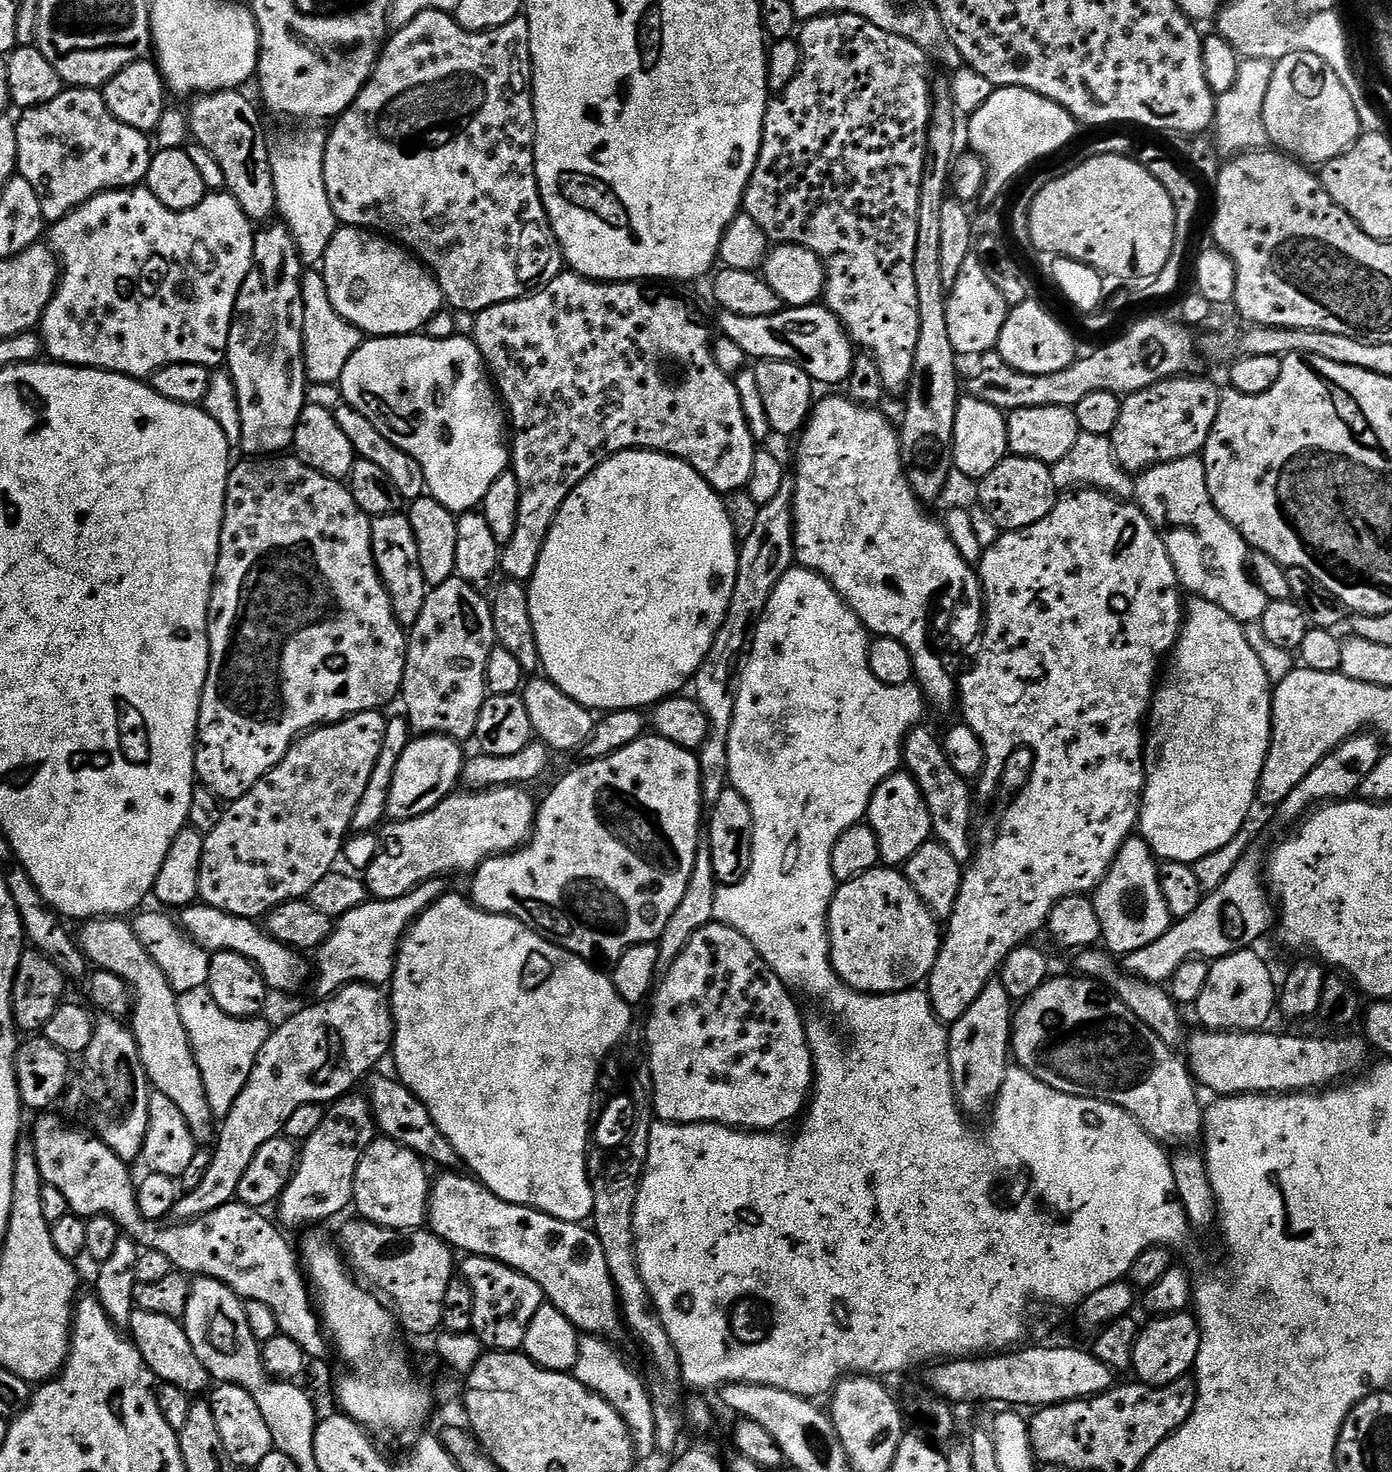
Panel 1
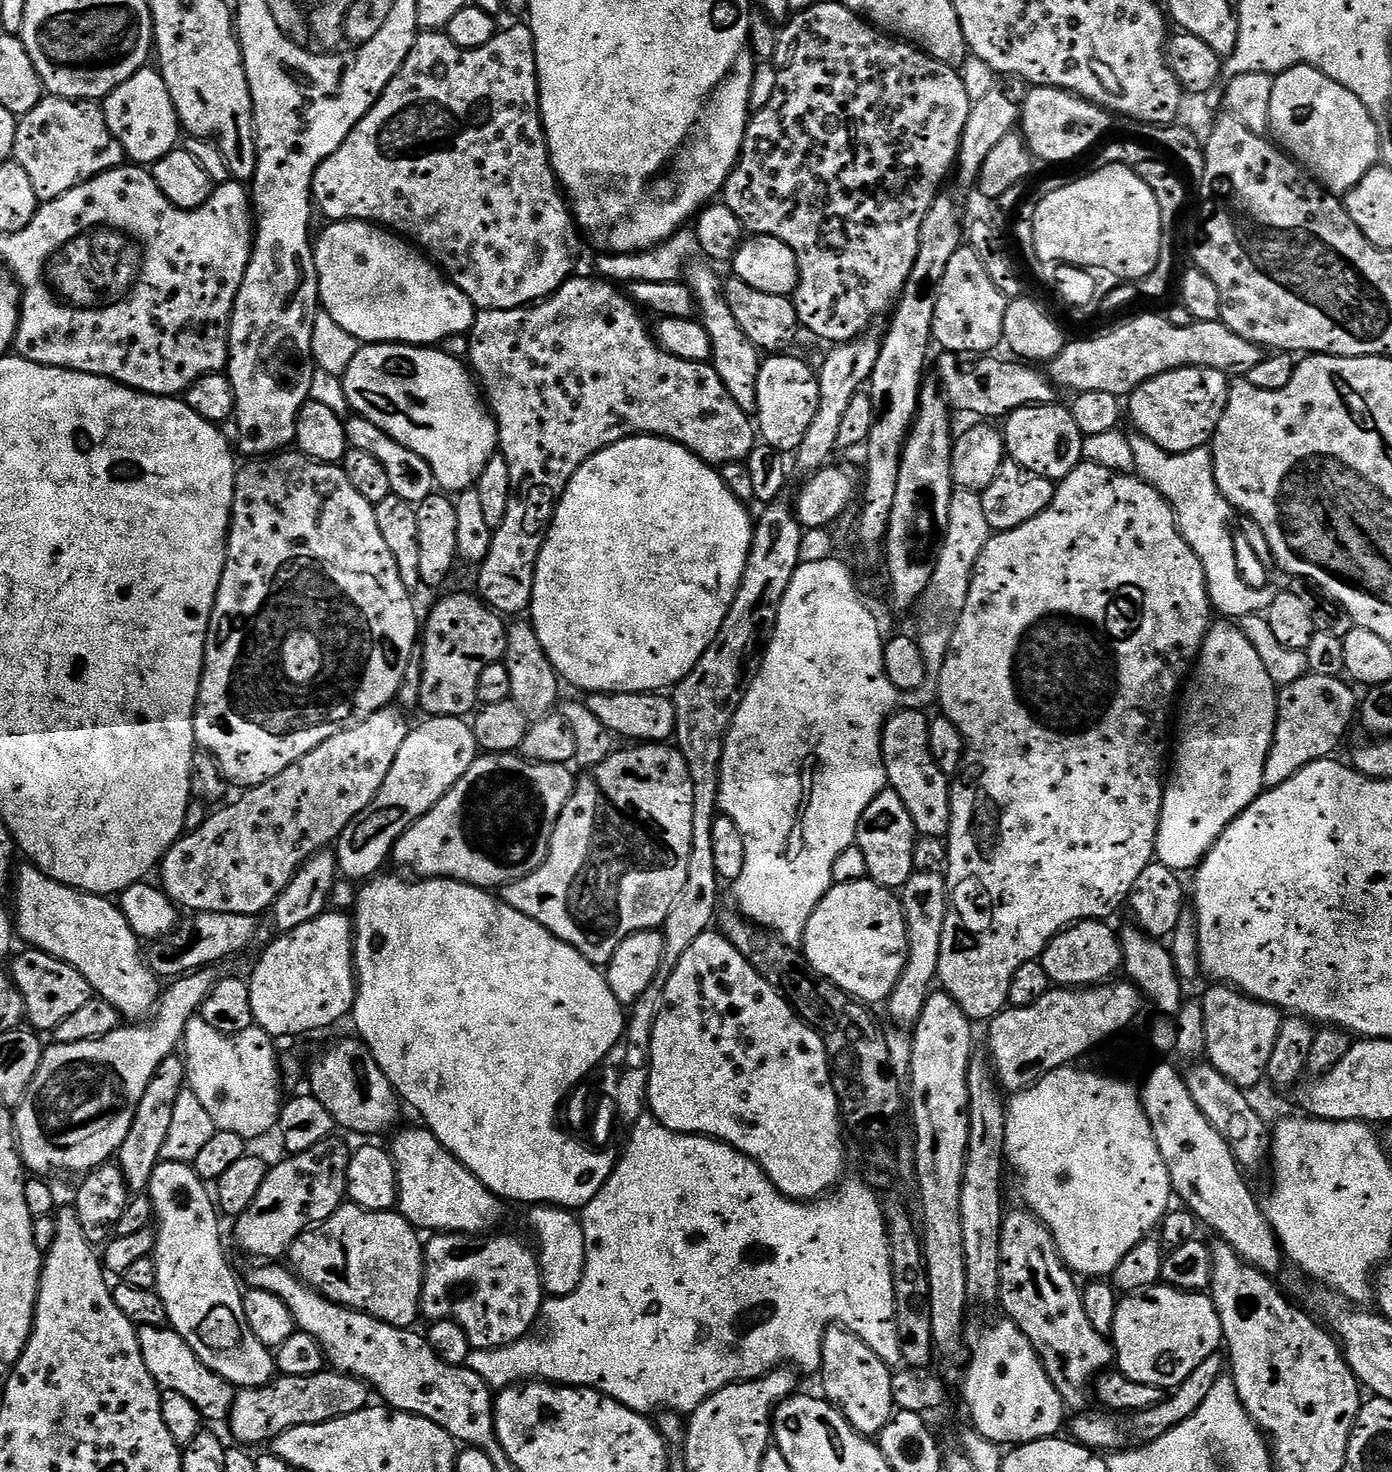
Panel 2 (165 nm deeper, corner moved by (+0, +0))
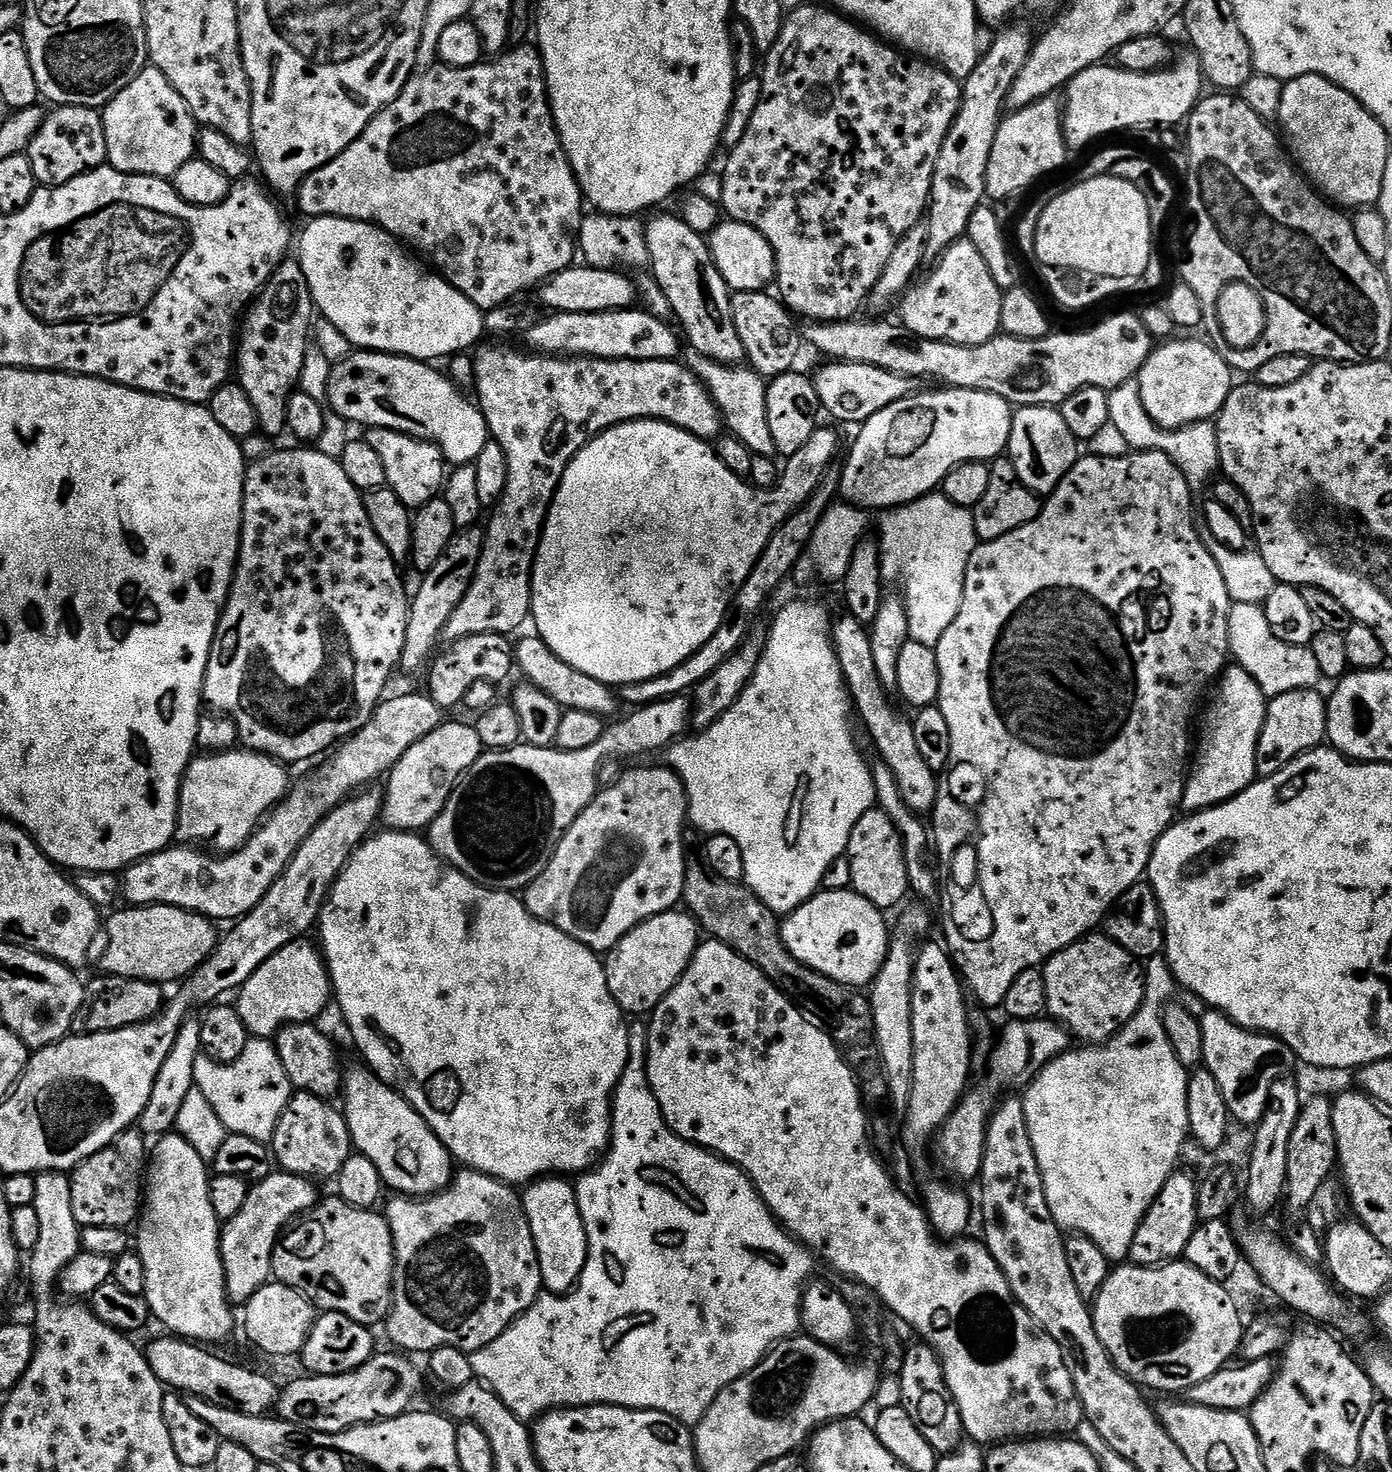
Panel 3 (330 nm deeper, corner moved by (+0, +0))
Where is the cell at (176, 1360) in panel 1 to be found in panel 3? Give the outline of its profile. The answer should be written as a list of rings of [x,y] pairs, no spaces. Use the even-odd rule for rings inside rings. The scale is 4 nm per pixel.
[[[172,1334],[163,1335],[146,1348],[146,1355],[150,1370],[154,1370],[165,1389],[175,1390],[185,1397],[197,1396],[214,1406],[229,1408],[244,1416],[267,1416],[273,1411],[278,1384],[270,1377],[263,1376],[244,1364],[231,1364],[199,1343]]]

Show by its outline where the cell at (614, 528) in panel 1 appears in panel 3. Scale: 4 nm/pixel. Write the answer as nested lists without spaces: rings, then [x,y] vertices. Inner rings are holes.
[[[631,420],[625,424],[614,426],[606,430],[601,436],[595,438],[584,447],[570,462],[562,482],[558,486],[556,496],[548,511],[544,523],[544,533],[540,535],[540,545],[536,551],[536,564],[532,567],[532,615],[531,623],[536,623],[535,635],[540,636],[550,646],[562,662],[574,666],[574,670],[582,670],[590,678],[609,686],[623,686],[642,682],[646,678],[658,678],[658,674],[666,674],[674,670],[690,654],[694,654],[715,632],[724,625],[726,610],[732,605],[736,591],[746,582],[750,570],[758,562],[762,550],[772,537],[772,531],[792,515],[792,500],[810,498],[814,494],[814,486],[818,486],[821,476],[828,468],[830,461],[837,455],[838,438],[834,431],[817,427],[810,435],[806,444],[792,457],[785,459],[782,464],[780,479],[775,488],[771,490],[751,490],[748,480],[739,480],[718,458],[715,447],[707,440],[700,440],[694,434],[682,430],[673,424],[661,420]]]

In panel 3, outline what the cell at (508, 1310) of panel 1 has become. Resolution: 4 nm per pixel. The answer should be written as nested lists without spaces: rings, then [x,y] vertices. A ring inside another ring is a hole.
[[[460,1171],[453,1175],[452,1183],[443,1192],[436,1193],[435,1196],[413,1198],[399,1194],[393,1195],[391,1197],[393,1200],[388,1204],[388,1212],[386,1211],[386,1219],[394,1238],[394,1258],[396,1259],[396,1265],[392,1271],[392,1308],[388,1311],[386,1329],[388,1328],[389,1338],[397,1344],[395,1347],[408,1354],[413,1354],[412,1352],[431,1354],[435,1348],[442,1346],[454,1346],[458,1350],[474,1354],[480,1348],[489,1347],[539,1298],[544,1287],[542,1274],[539,1270],[538,1250],[535,1249],[530,1222],[524,1213],[521,1193],[513,1185],[496,1180],[493,1176],[487,1176],[485,1172]]]

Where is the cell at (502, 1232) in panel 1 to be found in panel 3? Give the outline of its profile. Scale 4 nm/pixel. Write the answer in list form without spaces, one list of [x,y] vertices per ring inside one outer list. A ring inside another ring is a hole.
[[[367,1066],[352,1068],[342,1076],[342,1111],[344,1121],[352,1135],[353,1149],[370,1158],[384,1179],[385,1189],[402,1196],[427,1198],[443,1192],[452,1183],[454,1157],[434,1134],[434,1130],[421,1118],[418,1110],[376,1077]]]

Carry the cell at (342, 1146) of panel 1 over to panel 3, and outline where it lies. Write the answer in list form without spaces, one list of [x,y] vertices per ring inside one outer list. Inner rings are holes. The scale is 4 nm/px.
[[[283,1170],[273,1171],[264,1180],[255,1181],[248,1189],[242,1210],[223,1225],[220,1233],[220,1253],[224,1263],[224,1289],[233,1305],[243,1306],[263,1284],[273,1279],[272,1255],[281,1232],[303,1212],[316,1203],[317,1185],[307,1176],[295,1176]]]

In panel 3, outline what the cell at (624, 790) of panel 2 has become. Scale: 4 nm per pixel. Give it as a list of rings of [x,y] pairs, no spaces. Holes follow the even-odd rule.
[[[667,766],[661,768],[636,768],[633,772],[625,771],[614,786],[597,791],[596,797],[588,803],[586,810],[574,823],[566,830],[566,834],[558,842],[555,854],[550,858],[546,870],[527,888],[523,889],[522,899],[524,905],[539,920],[545,920],[548,924],[553,924],[558,930],[570,934],[578,942],[582,942],[587,948],[591,948],[597,954],[607,954],[611,952],[612,947],[623,938],[630,930],[634,930],[642,922],[654,918],[663,912],[671,912],[681,903],[684,894],[684,861],[686,851],[684,852],[684,824],[686,828],[686,817],[688,815],[688,796],[684,792],[684,783],[680,777]]]

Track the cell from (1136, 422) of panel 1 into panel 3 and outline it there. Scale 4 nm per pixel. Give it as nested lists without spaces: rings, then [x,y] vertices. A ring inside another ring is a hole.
[[[1176,339],[1153,347],[1135,378],[1146,414],[1163,428],[1185,428],[1219,416],[1234,387],[1234,370],[1211,343]]]

